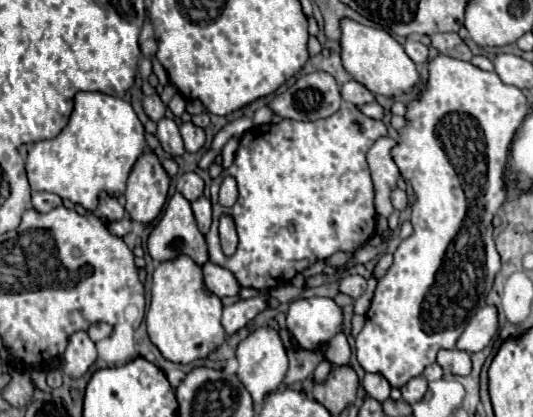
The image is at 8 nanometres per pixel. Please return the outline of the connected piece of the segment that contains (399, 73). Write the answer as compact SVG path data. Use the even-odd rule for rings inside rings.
M348 17L340 19L340 57L344 69L352 75L352 79L362 83L368 91L386 97L412 91L412 87L420 79L414 61L406 55L404 47L390 33L386 33L384 29L356 23Z

